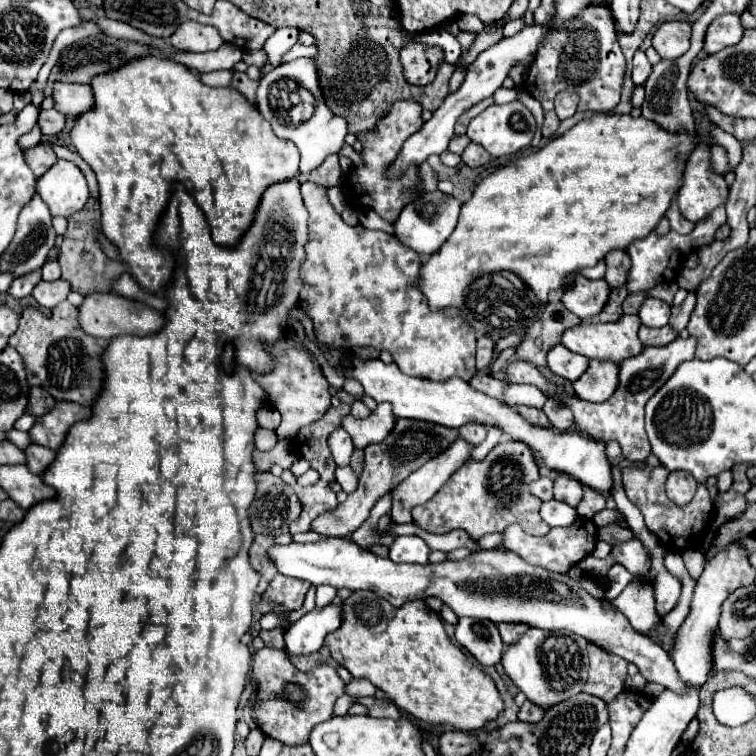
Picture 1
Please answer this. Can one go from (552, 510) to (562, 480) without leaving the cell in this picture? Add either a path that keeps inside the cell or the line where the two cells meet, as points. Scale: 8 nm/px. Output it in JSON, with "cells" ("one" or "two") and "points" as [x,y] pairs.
{"cells":"two","points":[[553,498],[557,499],[558,501],[563,501],[564,503],[567,503],[567,506],[573,507],[575,510],[577,510]]}

